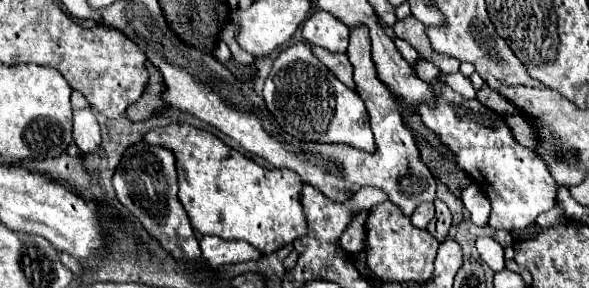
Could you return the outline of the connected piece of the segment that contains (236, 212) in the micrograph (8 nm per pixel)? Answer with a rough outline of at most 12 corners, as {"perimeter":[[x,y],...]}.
{"perimeter":[[186,123],[174,151],[192,227],[274,253],[306,233],[302,181]]}

